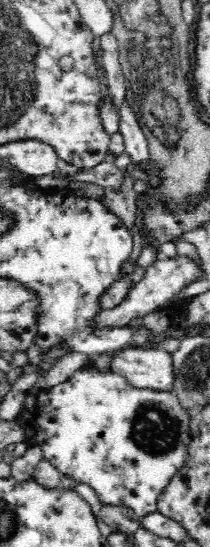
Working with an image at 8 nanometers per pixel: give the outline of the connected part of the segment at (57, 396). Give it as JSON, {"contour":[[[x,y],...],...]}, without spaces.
{"contour":[[[92,365],[77,370],[67,382],[29,392],[21,402],[16,421],[23,429],[25,443],[39,447],[45,462],[62,475],[87,484],[104,505],[127,507],[143,516],[157,511],[159,495],[188,463],[193,444],[190,424],[194,412],[185,408],[172,391],[137,388],[115,368],[101,372]]]}

